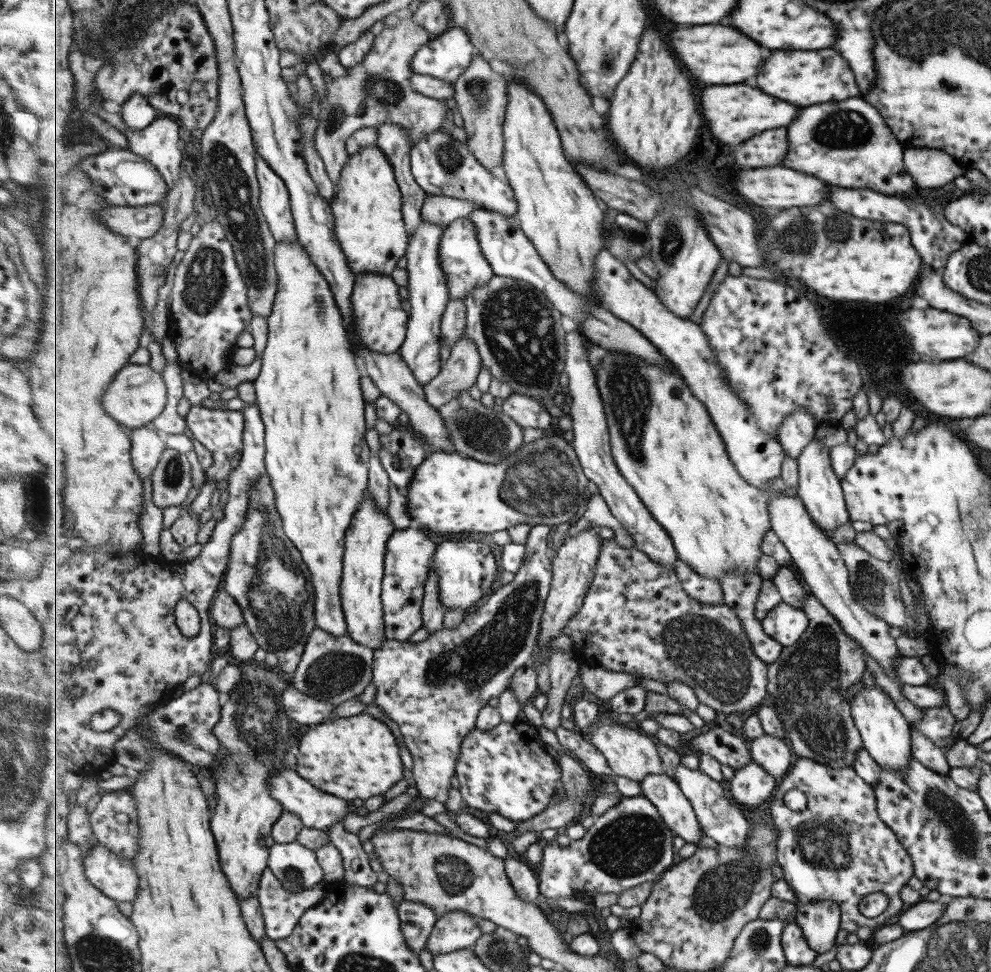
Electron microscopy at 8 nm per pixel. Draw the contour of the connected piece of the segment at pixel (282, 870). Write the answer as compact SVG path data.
M296 841L276 843L270 852L268 868L284 884L285 892L295 893L297 896L319 885L326 878L317 852Z

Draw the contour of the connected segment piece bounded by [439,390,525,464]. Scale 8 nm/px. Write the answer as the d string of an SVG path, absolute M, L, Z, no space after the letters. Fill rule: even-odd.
M467 390L439 410L449 428L448 433L451 433L457 452L465 457L497 464L503 462L504 458L511 456L525 444L523 427L517 424L516 420L502 410L495 412L492 408L483 406L480 401L471 398Z

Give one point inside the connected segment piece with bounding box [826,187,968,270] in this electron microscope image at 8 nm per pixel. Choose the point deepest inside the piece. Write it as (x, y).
(933, 237)

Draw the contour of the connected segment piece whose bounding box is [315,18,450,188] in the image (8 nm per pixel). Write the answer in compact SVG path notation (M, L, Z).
M412 18L401 20L397 26L385 25L374 42L372 52L361 64L347 68L348 75L345 77L337 77L331 83L325 83L327 97L319 105L320 123L315 133L315 143L336 188L342 170L350 159L347 141L354 132L392 122L408 130L412 149L422 138L442 127L450 112L447 104L421 94L413 88L411 82L411 77L415 74L412 69L413 57L432 38L433 36Z

